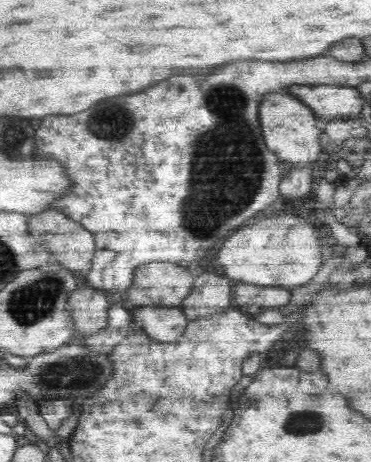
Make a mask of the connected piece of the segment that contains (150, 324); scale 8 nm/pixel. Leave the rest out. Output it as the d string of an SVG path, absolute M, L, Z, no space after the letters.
M149 305L137 307L131 320L138 328L161 342L171 342L171 340L179 338L190 321L181 306Z

